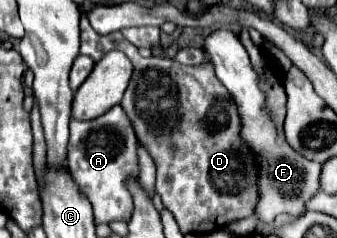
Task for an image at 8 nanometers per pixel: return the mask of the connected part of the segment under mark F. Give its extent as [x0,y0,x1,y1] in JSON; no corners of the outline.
[204,28,320,222]

